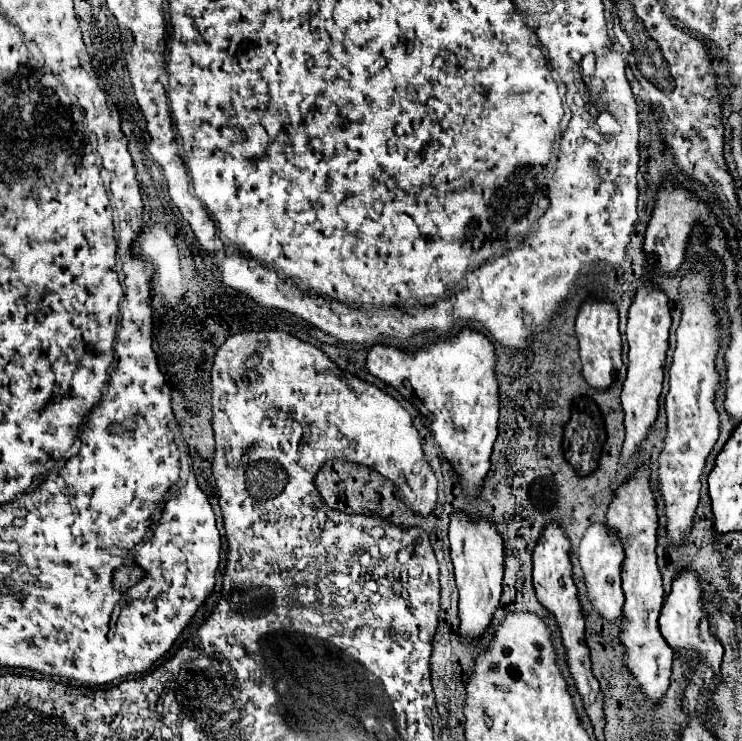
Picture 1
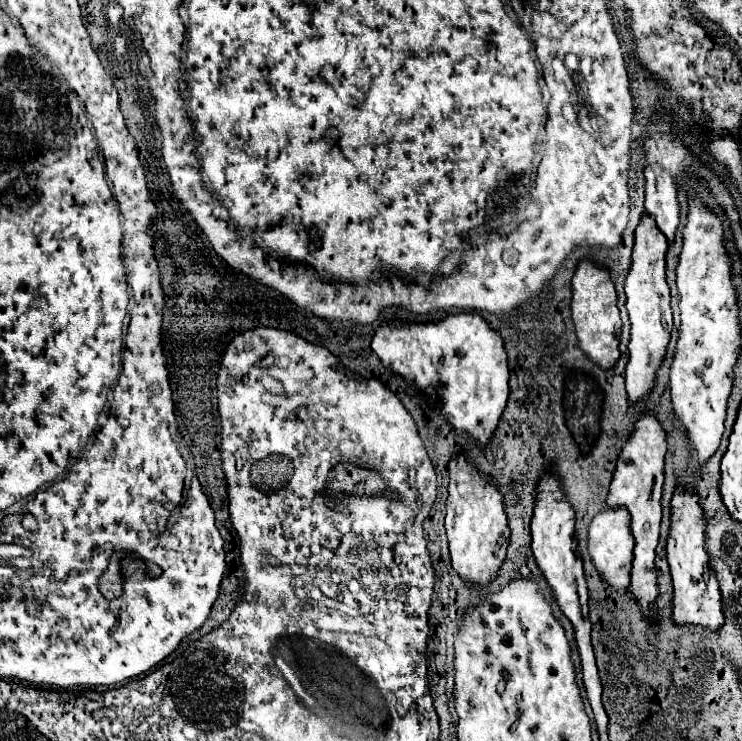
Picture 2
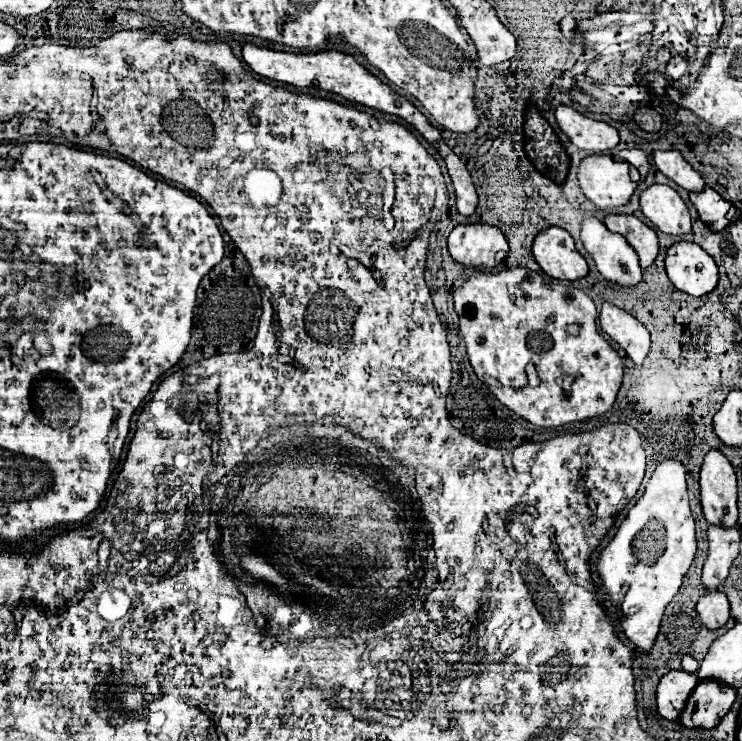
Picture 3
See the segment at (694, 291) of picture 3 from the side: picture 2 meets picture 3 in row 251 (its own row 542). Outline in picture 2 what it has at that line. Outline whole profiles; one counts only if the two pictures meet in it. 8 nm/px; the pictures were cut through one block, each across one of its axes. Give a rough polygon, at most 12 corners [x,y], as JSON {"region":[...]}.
{"region":[[676,488],[666,552],[672,622],[714,632],[722,596],[698,494]]}

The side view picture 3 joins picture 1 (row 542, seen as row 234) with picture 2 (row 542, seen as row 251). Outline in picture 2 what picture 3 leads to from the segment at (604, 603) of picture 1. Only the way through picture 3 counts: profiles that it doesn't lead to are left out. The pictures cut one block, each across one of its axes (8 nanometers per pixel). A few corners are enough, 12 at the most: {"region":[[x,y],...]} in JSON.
{"region":[[606,508],[588,528],[600,578],[628,588],[632,532],[628,512]]}

